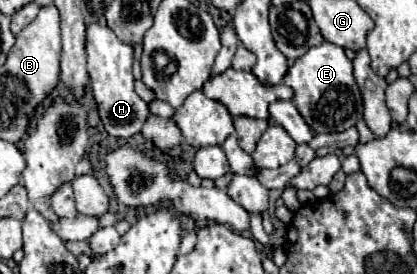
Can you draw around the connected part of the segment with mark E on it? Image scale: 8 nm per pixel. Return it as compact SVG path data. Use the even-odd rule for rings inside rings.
M323 41L321 45L309 49L291 65L283 83L295 91L293 103L315 133L345 131L363 117L361 91L353 77L353 63L339 45Z

